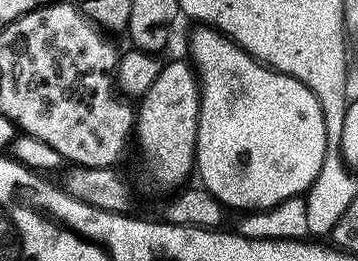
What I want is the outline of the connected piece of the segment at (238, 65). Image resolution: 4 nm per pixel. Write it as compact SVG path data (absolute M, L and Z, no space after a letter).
M197 28L197 31L193 34L193 58L191 57L191 62L197 71L198 78L201 79L201 115L199 116L197 165L195 167L196 177L198 179L201 177L200 185L210 194L213 194L225 208L230 211L232 209L239 210L238 212L270 211L285 201L307 195L312 185L315 184L320 169L323 168L324 157L327 156L325 113L314 94L299 80L264 66L263 63L258 62L256 58L252 58L246 50L241 49L217 30Z

